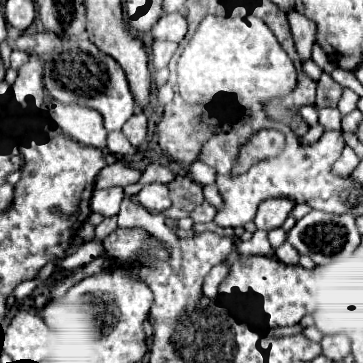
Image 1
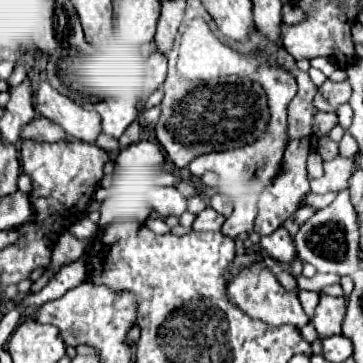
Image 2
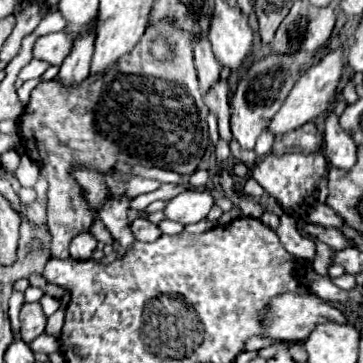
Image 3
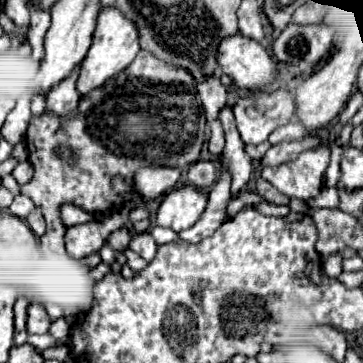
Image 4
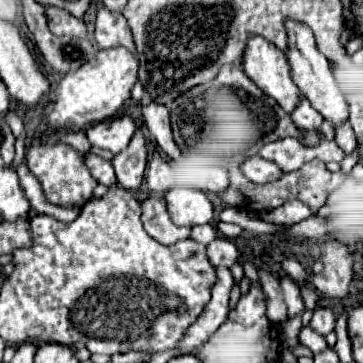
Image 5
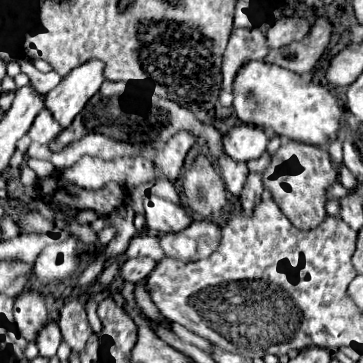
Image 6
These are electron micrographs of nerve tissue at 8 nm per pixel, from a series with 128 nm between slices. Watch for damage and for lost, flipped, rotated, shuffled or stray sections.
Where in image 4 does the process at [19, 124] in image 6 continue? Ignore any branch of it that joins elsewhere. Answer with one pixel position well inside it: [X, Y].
[66, 43]

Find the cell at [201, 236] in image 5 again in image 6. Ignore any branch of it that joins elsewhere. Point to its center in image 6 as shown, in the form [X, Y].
[144, 246]

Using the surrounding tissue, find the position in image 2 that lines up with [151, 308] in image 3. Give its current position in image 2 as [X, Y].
[207, 316]

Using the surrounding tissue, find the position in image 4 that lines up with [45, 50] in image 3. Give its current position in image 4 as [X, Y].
[45, 44]

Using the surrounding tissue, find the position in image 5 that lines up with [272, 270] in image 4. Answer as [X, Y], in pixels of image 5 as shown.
[89, 269]

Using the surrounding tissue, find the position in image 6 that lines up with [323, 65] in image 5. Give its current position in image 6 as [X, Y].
[42, 65]

